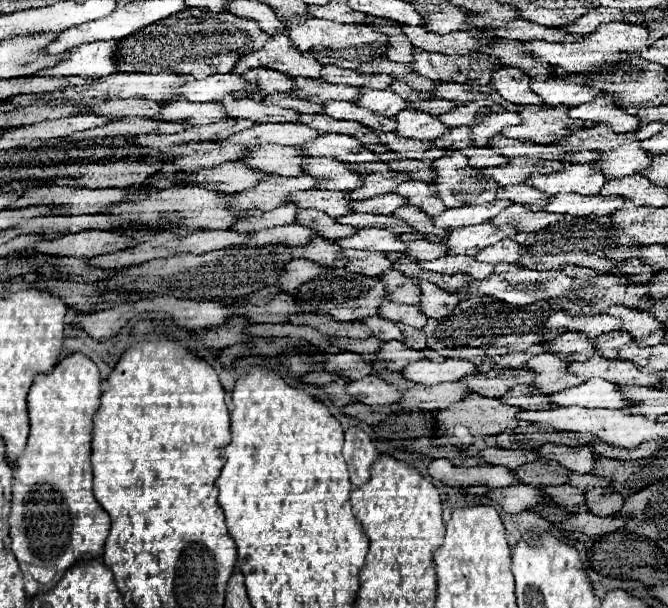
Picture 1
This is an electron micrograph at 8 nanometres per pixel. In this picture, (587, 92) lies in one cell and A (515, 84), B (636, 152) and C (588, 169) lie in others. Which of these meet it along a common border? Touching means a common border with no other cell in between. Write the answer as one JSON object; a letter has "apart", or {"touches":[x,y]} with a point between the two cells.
{"A":{"touches":[535,93]},"B":"apart","C":"apart"}

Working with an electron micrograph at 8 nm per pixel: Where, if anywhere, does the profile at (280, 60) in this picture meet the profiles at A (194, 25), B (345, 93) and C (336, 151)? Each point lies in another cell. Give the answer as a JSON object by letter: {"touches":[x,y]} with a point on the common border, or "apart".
{"A":{"touches":[252,52]},"B":{"touches":[306,76]},"C":"apart"}

